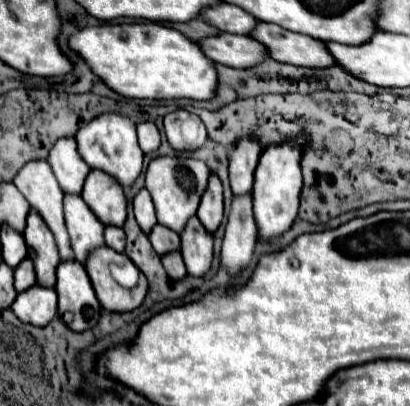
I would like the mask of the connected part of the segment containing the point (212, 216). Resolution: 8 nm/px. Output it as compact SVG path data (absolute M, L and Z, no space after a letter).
M215 173L209 175L209 183L201 197L197 217L209 233L215 233L223 219L223 187L221 187L221 179Z

